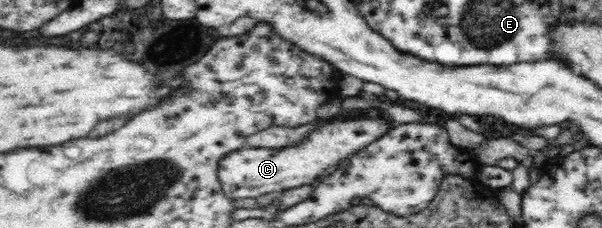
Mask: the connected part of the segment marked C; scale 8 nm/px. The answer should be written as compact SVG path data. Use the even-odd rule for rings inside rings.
M335 117L327 123L318 125L311 130L299 143L279 148L248 148L238 152L228 152L217 165L217 178L224 194L233 200L240 198L258 198L268 192L278 192L314 184L327 173L335 169L338 164L348 160L354 152L364 150L364 146L372 144L388 132L390 124L384 118L358 118L344 120Z

